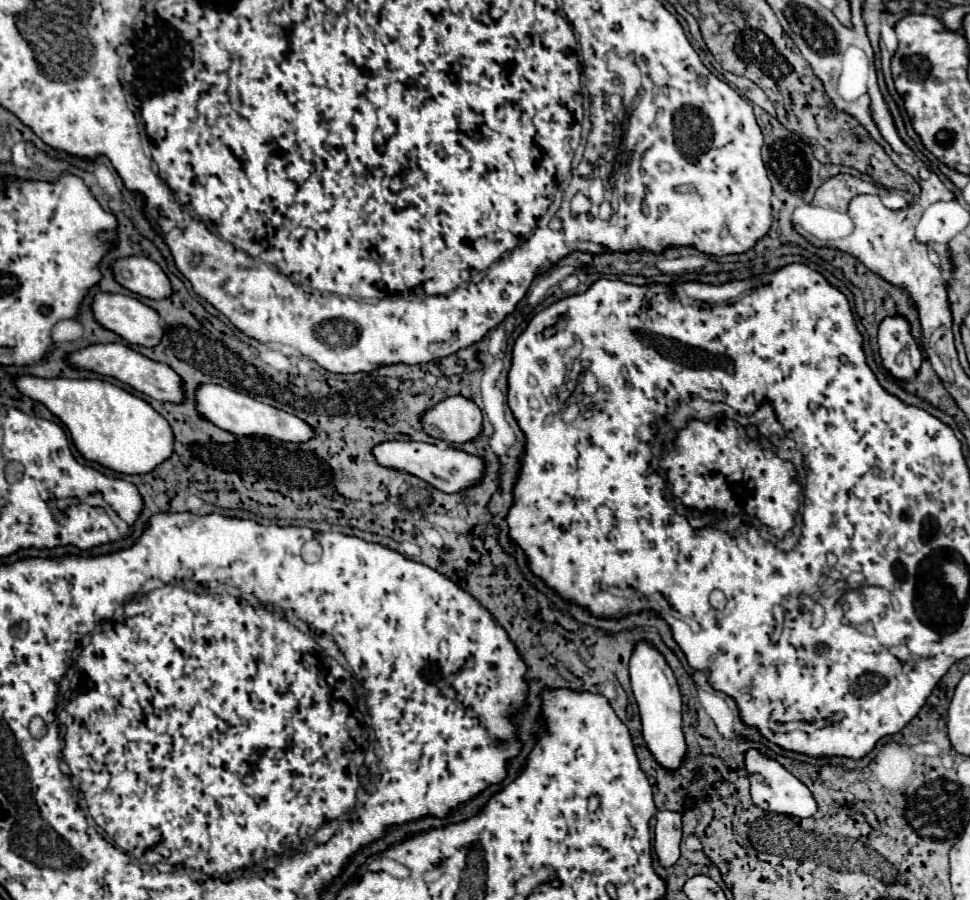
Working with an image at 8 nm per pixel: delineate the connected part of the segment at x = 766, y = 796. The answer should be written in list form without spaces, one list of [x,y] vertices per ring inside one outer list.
[[[751,749],[745,753],[745,767],[749,771],[753,803],[759,805],[761,809],[795,815],[795,817],[811,817],[817,813],[819,807],[817,807],[811,791],[807,791],[807,787],[803,787],[803,783],[799,783],[799,779],[795,775],[791,775],[785,767],[781,767],[777,761],[767,759],[759,751]]]

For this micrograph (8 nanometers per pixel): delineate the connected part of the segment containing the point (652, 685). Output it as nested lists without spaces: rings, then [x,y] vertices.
[[[639,643],[631,655],[631,689],[639,705],[643,739],[651,757],[667,771],[677,771],[687,759],[687,743],[681,725],[681,695],[671,667],[649,643]]]

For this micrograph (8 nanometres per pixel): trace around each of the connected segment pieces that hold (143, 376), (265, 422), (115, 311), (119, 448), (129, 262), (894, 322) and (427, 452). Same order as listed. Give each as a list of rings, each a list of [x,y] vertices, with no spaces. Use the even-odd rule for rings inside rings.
[[[97,343],[97,345],[83,347],[79,351],[73,351],[71,355],[67,355],[67,365],[69,367],[79,367],[79,369],[85,369],[85,371],[93,371],[93,373],[99,373],[103,377],[113,377],[113,379],[133,387],[135,391],[145,393],[145,395],[149,395],[153,399],[159,399],[159,401],[179,403],[183,399],[183,393],[181,393],[181,387],[179,387],[181,379],[173,369],[169,369],[163,363],[157,363],[157,361],[151,361],[151,359],[143,357],[141,353],[129,349],[127,345],[121,345],[121,343]]]
[[[201,383],[195,389],[195,409],[199,411],[199,415],[203,415],[207,421],[215,423],[219,429],[229,431],[233,435],[257,435],[257,437],[273,437],[273,439],[281,439],[281,441],[307,441],[311,439],[311,427],[301,421],[295,415],[289,415],[281,409],[275,409],[271,405],[259,403],[249,395],[231,391],[227,387],[219,387],[215,383]]]
[[[97,293],[93,297],[93,303],[91,303],[91,311],[95,315],[95,321],[117,333],[119,337],[123,337],[127,343],[131,345],[145,345],[145,347],[153,347],[159,343],[163,331],[161,331],[161,325],[159,325],[159,315],[155,309],[147,307],[145,303],[137,301],[135,297],[129,297],[129,295],[121,295],[121,293]]]
[[[15,375],[15,387],[51,409],[67,429],[79,453],[119,473],[149,473],[173,453],[169,423],[143,399],[99,379],[39,379]]]
[[[123,257],[111,263],[115,281],[147,299],[165,299],[171,295],[171,285],[163,269],[147,257]]]
[[[889,315],[879,325],[879,353],[885,369],[899,379],[913,379],[921,367],[921,351],[903,315]]]
[[[383,441],[373,447],[373,455],[379,465],[395,471],[407,471],[445,493],[457,493],[479,481],[483,475],[483,461],[479,457],[451,447],[441,449],[437,445],[415,443],[415,441]]]

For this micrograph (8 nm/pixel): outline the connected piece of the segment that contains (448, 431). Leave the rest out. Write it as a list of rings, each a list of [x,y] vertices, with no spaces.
[[[461,395],[445,397],[421,415],[421,423],[427,435],[447,443],[471,441],[481,431],[481,421],[481,409],[471,399]]]

